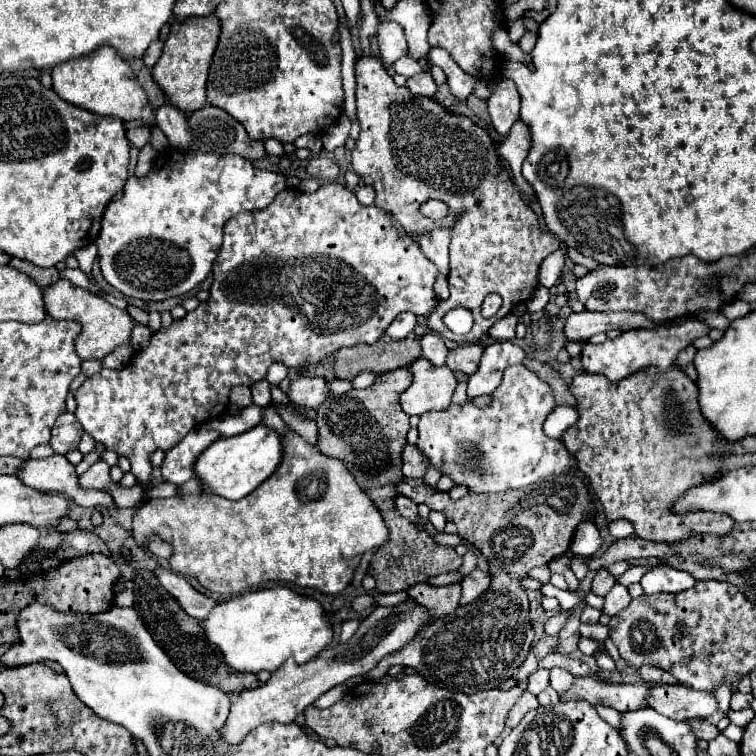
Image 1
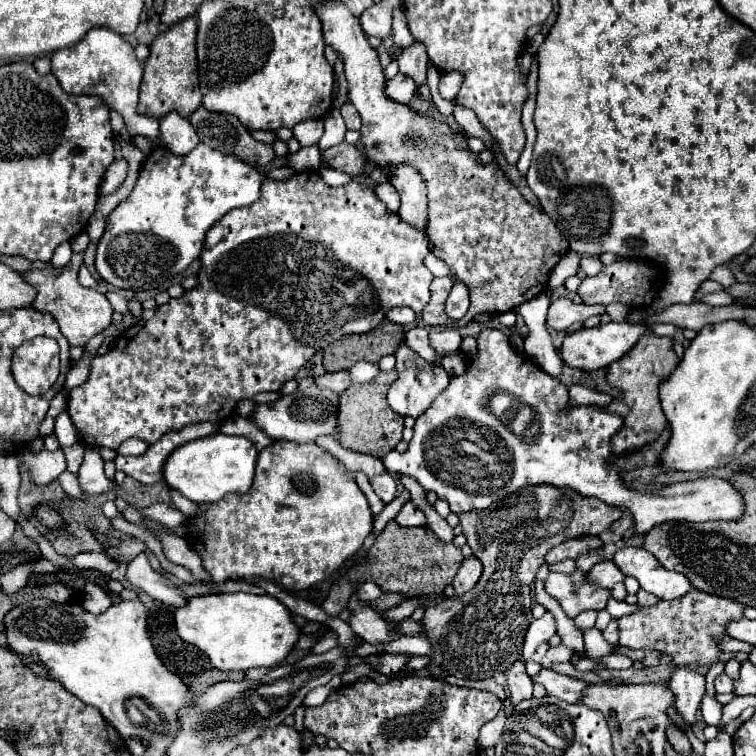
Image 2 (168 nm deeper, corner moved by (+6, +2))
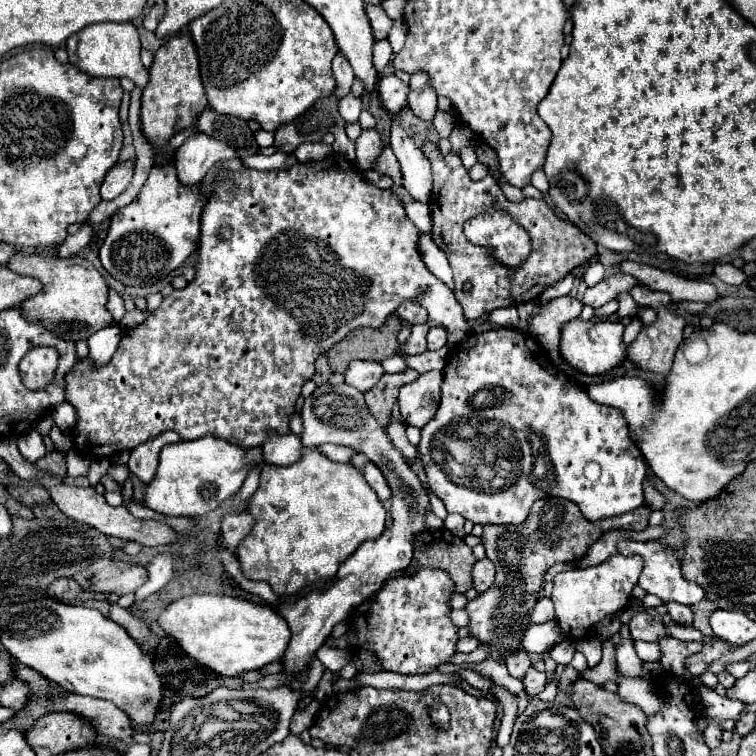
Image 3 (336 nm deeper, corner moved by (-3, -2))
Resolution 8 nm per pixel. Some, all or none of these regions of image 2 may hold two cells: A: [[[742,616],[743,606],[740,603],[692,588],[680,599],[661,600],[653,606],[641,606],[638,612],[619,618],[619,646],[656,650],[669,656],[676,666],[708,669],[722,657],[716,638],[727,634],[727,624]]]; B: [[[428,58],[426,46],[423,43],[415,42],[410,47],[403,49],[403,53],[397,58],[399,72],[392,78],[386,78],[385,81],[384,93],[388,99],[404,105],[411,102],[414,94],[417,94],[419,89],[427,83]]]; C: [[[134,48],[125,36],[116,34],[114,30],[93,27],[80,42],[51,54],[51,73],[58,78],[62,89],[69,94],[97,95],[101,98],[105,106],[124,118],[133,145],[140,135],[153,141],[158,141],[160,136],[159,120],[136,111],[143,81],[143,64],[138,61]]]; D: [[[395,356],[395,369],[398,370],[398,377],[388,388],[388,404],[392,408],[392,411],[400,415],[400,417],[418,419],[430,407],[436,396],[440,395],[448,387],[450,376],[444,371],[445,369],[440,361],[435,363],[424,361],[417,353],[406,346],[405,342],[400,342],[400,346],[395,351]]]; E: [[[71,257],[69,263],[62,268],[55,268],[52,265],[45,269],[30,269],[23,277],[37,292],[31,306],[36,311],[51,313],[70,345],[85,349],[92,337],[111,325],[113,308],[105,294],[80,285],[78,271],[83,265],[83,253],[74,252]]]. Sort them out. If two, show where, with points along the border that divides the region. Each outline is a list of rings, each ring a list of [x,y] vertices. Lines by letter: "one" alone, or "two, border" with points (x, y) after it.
A: one
B: two, border (398, 72), (406, 74), (415, 83), (418, 90)
C: one
D: one
E: one

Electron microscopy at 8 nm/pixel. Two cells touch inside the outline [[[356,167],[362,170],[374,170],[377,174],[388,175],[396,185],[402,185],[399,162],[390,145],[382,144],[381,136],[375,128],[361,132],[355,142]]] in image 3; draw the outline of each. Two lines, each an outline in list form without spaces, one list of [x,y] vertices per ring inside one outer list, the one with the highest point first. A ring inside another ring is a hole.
[[[375,128],[365,129],[355,145],[356,167],[362,170],[373,170],[374,159],[377,159],[382,151],[382,141],[378,131]]]
[[[382,144],[382,151],[374,159],[373,170],[380,175],[388,175],[396,185],[402,185],[402,175],[399,162],[390,145]]]

